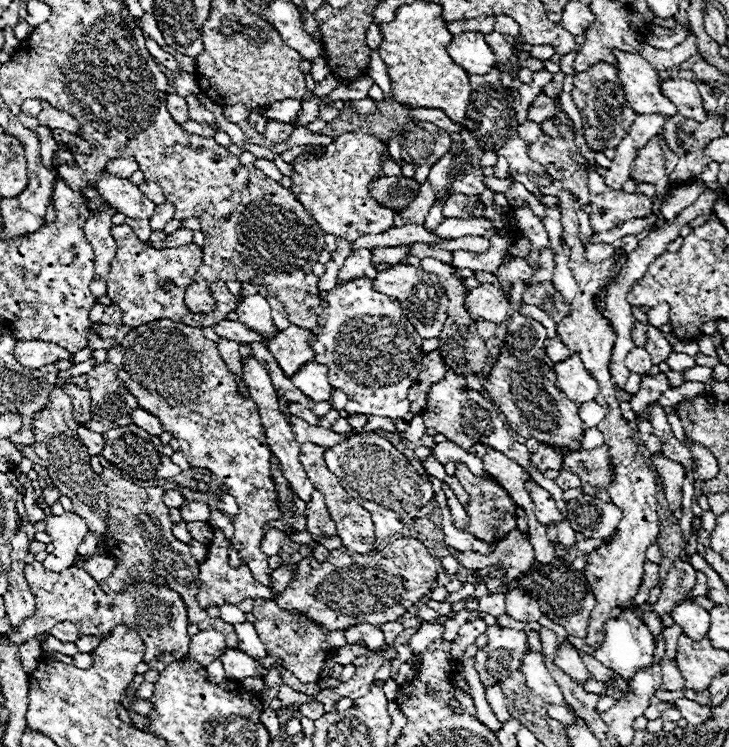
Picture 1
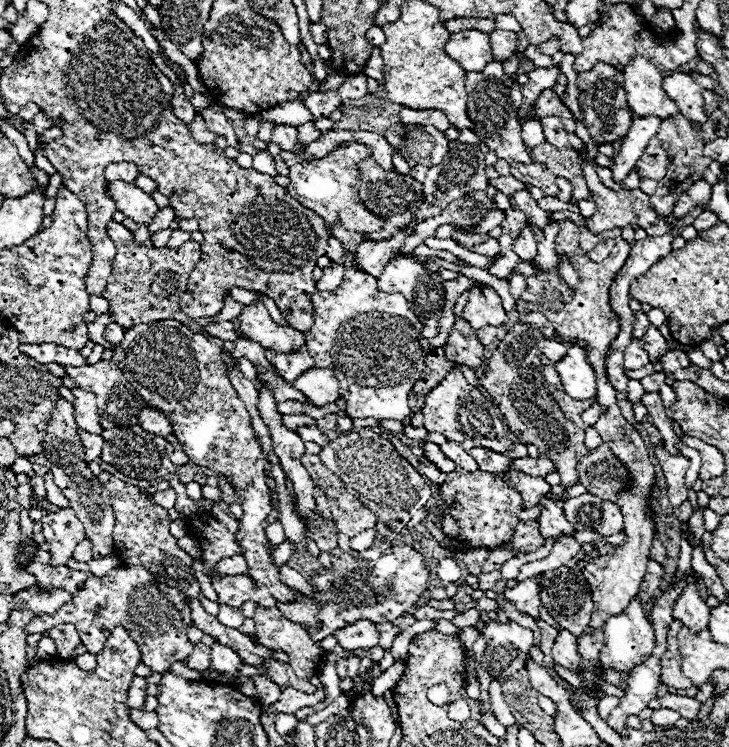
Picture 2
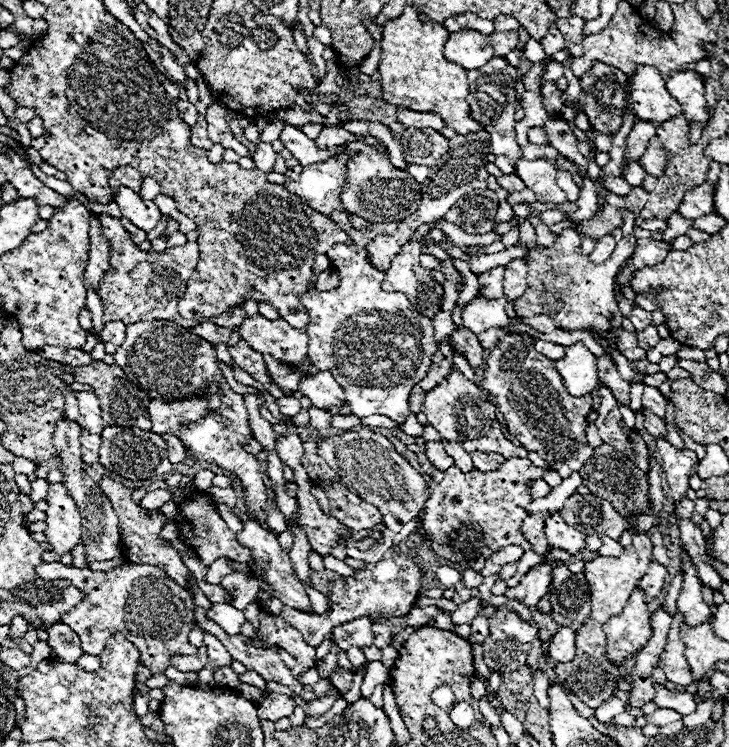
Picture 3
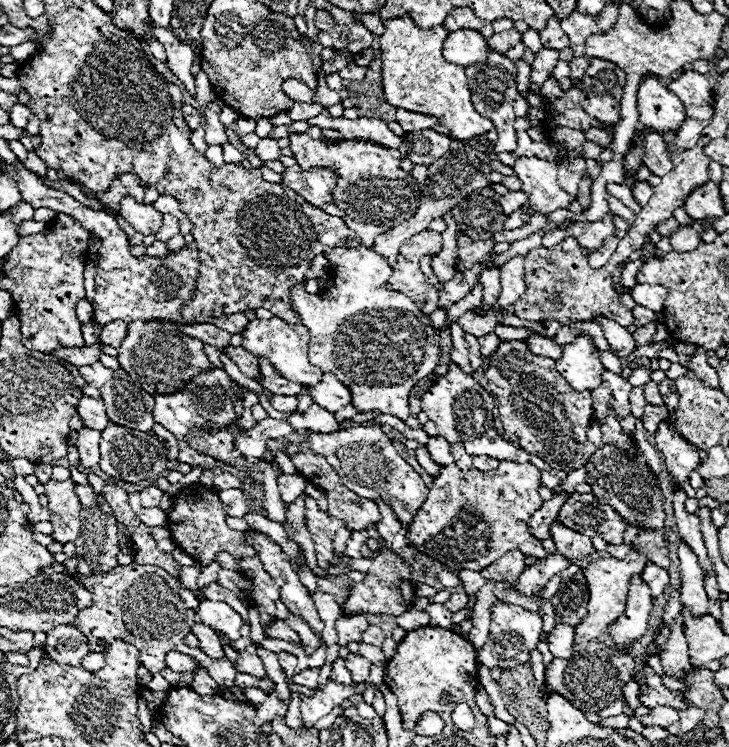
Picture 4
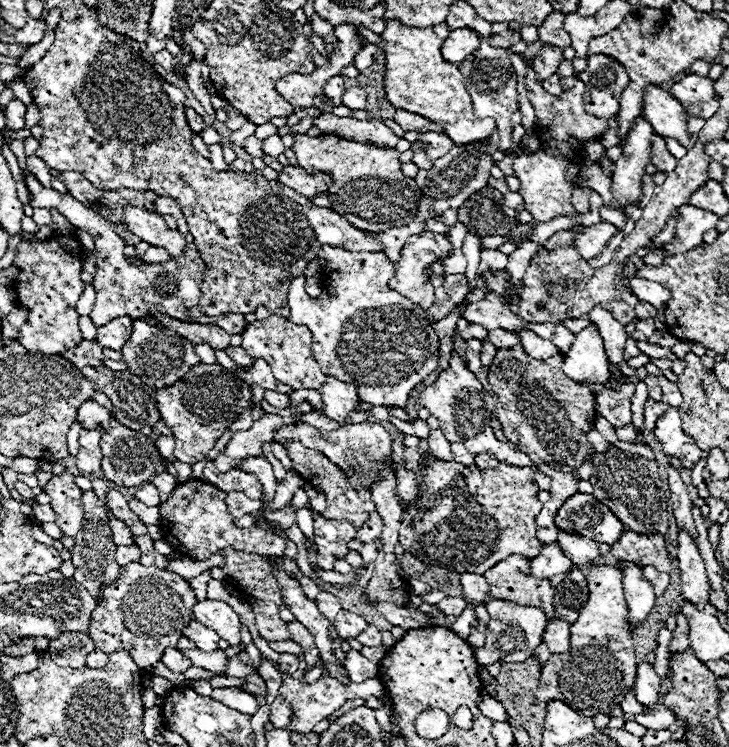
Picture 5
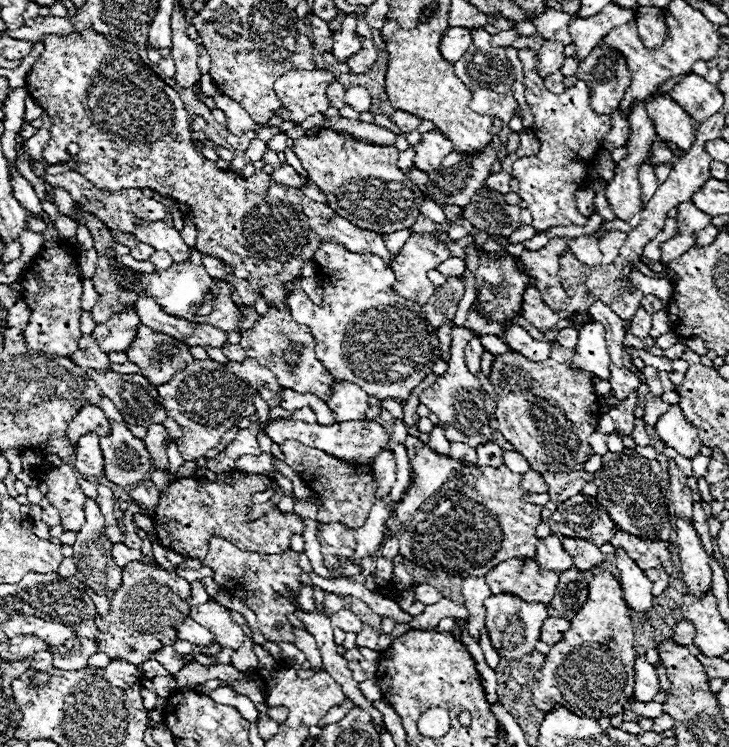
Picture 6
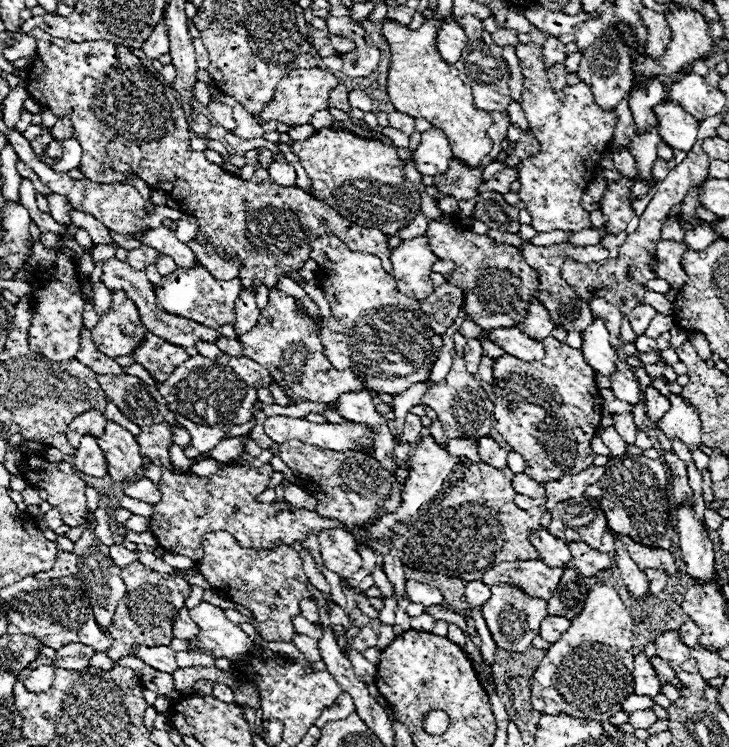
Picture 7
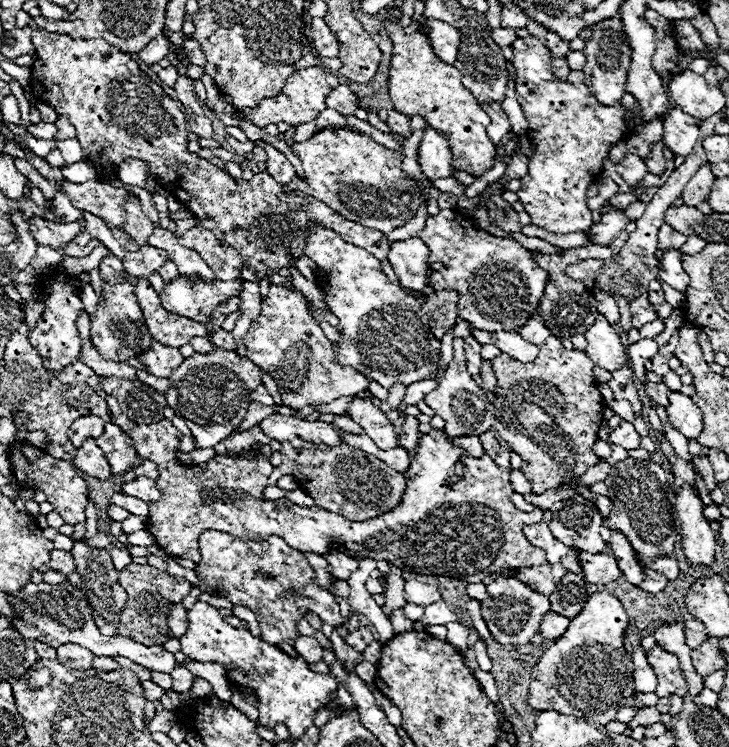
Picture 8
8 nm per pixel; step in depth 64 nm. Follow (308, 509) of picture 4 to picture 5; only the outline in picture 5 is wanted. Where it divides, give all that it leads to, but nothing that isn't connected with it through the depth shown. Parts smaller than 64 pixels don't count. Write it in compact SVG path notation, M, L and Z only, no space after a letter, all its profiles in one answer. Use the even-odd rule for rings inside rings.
M312 510L314 518L314 542L318 552L318 566L324 570L332 570L338 558L348 554L348 540L356 538L356 528L346 520L326 520L318 512Z

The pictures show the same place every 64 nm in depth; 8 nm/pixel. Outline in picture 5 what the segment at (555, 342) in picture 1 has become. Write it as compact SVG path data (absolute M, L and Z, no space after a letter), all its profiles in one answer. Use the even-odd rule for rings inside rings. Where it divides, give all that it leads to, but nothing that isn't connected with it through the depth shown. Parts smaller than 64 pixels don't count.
M520 330L518 336L520 336L520 344L524 346L524 350L536 360L546 360L546 358L560 352L550 340L544 340L544 338L536 336L532 330Z

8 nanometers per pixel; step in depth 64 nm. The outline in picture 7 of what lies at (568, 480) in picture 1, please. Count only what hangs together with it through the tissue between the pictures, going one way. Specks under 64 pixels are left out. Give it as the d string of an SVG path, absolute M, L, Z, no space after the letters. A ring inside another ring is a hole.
M556 338L544 340L546 356L538 362L524 362L510 354L504 354L494 360L494 418L496 430L504 436L504 440L514 448L514 452L522 454L526 462L526 474L538 480L540 484L548 480L558 480L566 472L582 472L592 464L594 452L590 448L590 440L598 430L602 418L602 398L596 388L594 370L586 366L582 352L574 350Z

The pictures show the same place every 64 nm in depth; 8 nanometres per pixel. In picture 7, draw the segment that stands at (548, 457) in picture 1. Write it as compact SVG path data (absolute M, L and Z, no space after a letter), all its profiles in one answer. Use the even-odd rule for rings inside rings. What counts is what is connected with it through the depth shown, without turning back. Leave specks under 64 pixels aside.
M426 436L418 442L410 462L410 474L402 488L402 502L396 512L386 514L378 524L364 524L358 528L346 528L354 534L356 540L364 540L376 554L384 554L390 548L398 548L400 560L408 568L422 572L446 574L462 580L480 580L486 568L494 568L500 562L514 560L536 560L538 550L530 542L530 532L540 526L544 508L522 510L514 504L512 471L507 466L498 469L484 462L468 462L468 458L454 458L434 442L432 436Z

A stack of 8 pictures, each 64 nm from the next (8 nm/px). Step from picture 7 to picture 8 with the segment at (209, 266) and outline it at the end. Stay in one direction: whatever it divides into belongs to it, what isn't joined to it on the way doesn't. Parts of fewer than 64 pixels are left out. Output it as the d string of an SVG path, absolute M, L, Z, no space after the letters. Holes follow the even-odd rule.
M194 226L192 230L188 230L180 242L186 248L194 248L202 260L206 260L206 264L212 268L214 278L216 280L234 280L240 278L240 270L242 270L242 258L238 254L238 250L222 246L218 240L214 240L214 234L202 226Z

